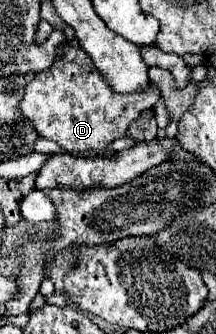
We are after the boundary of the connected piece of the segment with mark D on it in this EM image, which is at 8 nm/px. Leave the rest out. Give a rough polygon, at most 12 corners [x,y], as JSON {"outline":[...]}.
{"outline":[[65,41],[17,111],[67,153],[123,137],[159,99],[117,93]]}

